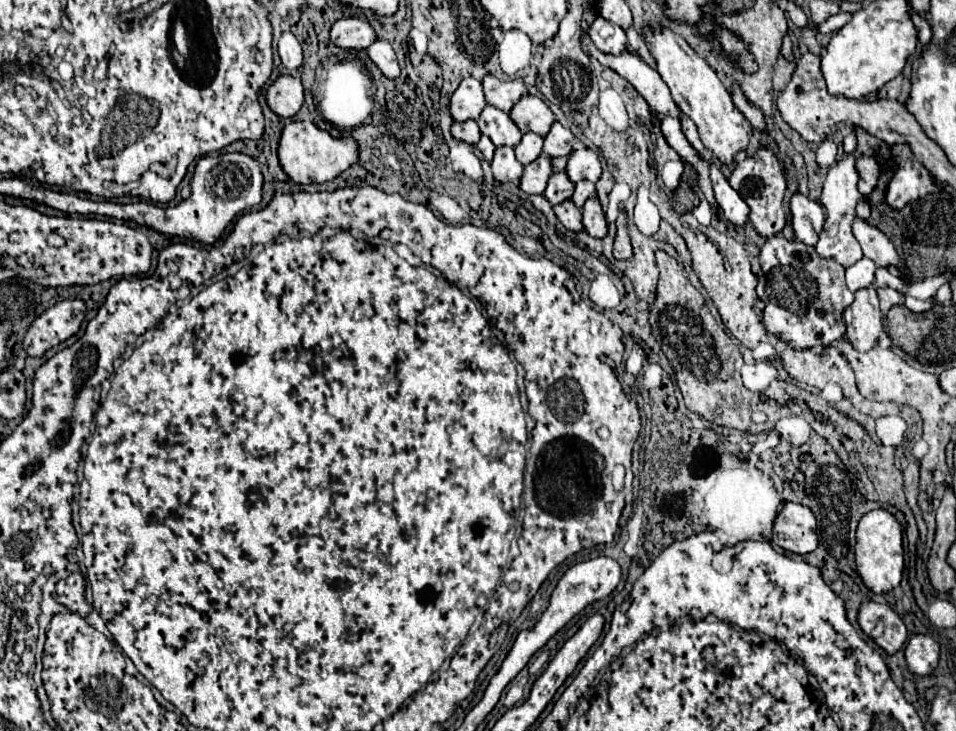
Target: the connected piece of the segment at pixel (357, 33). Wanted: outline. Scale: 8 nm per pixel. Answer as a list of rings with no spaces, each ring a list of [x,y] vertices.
[[[341,18],[331,26],[329,40],[341,50],[365,50],[377,40],[377,36],[367,20]]]

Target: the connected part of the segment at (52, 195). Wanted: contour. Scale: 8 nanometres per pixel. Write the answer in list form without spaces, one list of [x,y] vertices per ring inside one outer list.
[[[237,152],[219,154],[217,158],[203,156],[195,168],[199,170],[193,172],[195,178],[191,180],[191,196],[175,206],[157,206],[157,204],[147,204],[143,200],[116,204],[112,200],[91,200],[91,198],[81,198],[75,194],[65,194],[65,192],[49,189],[44,204],[55,210],[61,210],[65,214],[95,214],[95,216],[107,216],[107,218],[119,218],[119,220],[133,220],[141,226],[155,228],[161,234],[183,236],[203,244],[213,244],[223,234],[225,226],[243,208],[251,208],[261,202],[263,176],[261,176],[259,164],[253,158]]]

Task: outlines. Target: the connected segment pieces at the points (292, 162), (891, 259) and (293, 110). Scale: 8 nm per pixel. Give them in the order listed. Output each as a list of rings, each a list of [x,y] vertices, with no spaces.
[[[293,120],[283,126],[279,138],[279,162],[285,174],[297,184],[313,184],[313,182],[329,182],[357,162],[359,150],[353,138],[333,138],[329,132],[319,130],[309,120]]]
[[[855,218],[853,234],[861,244],[863,256],[871,258],[879,268],[887,268],[887,266],[905,268],[905,262],[899,258],[897,250],[889,242],[889,238],[881,230],[877,230],[875,226],[869,226],[865,220]]]
[[[279,76],[265,92],[269,108],[283,118],[293,118],[303,104],[303,86],[299,78]]]

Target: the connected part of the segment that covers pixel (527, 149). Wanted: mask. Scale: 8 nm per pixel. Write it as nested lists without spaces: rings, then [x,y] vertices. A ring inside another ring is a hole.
[[[527,132],[527,134],[523,134],[521,142],[515,146],[515,158],[523,166],[527,166],[529,162],[533,162],[541,154],[541,148],[543,148],[543,138],[539,134]]]

